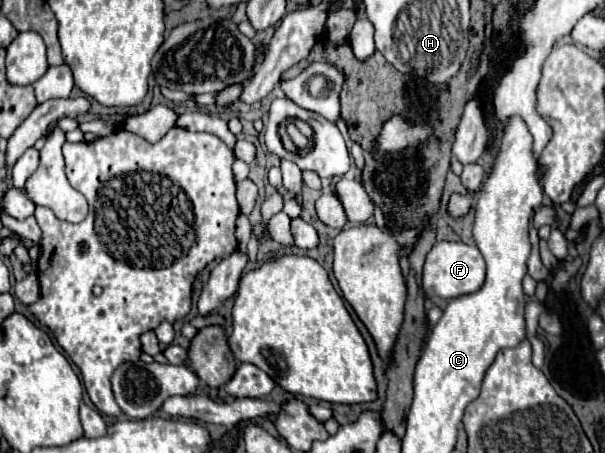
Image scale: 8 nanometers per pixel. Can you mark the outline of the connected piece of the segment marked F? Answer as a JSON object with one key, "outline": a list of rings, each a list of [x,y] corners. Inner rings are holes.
{"outline":[[[438,241],[426,255],[424,273],[422,273],[422,289],[428,297],[444,297],[444,299],[474,293],[484,283],[484,271],[486,271],[484,259],[476,247],[466,245],[462,241],[458,243]]]}

